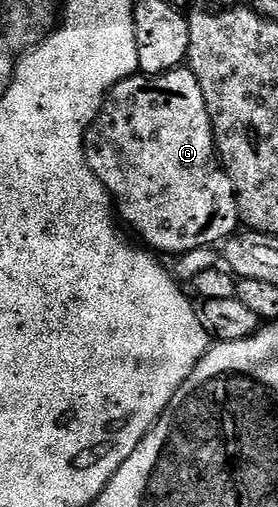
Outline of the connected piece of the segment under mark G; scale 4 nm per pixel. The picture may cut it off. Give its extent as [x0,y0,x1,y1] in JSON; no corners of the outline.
[85,67,238,255]

